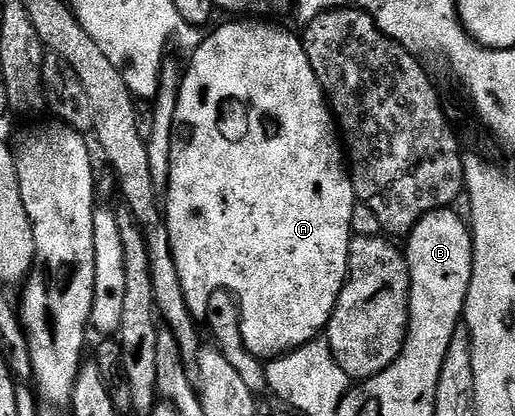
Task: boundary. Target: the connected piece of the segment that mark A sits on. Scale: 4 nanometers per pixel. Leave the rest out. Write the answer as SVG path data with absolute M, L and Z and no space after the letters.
M236 21L240 23L224 23L217 29L213 35L205 34L200 40L200 44L191 52L192 60L188 63L188 68L182 71L180 80L180 92L176 98L176 112L172 122L172 148L170 149L170 169L168 170L168 181L166 190L168 190L168 200L163 200L162 210L166 229L170 235L170 249L173 253L174 266L177 269L178 280L181 282L182 293L185 295L185 303L189 312L196 321L203 320L207 313L207 299L212 293L220 288L225 288L232 293L240 308L240 328L242 329L242 341L250 353L258 357L279 357L288 354L298 347L306 346L313 339L317 338L327 328L334 305L342 293L344 284L348 282L348 250L354 238L352 231L352 218L356 215L358 200L356 190L352 184L352 177L349 168L346 166L346 155L342 150L341 140L338 138L338 128L334 122L334 116L329 108L328 101L324 97L324 90L320 88L318 77L310 65L310 57L306 57L304 40L299 34L291 35L288 31L283 31L280 27L275 27L272 21Z

